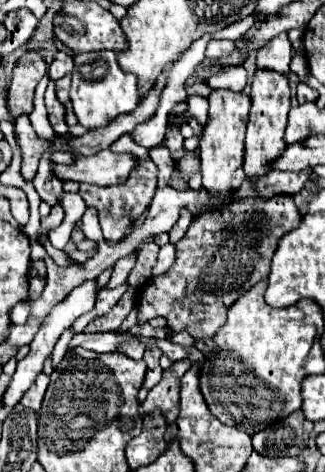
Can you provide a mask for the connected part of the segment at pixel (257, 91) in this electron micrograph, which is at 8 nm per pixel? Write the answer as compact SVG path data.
M259 71L255 73L251 85L251 113L249 113L249 127L245 137L245 177L257 179L269 173L271 161L277 161L279 153L287 149L283 141L283 129L287 127L287 113L289 113L289 81L285 75L275 71Z

